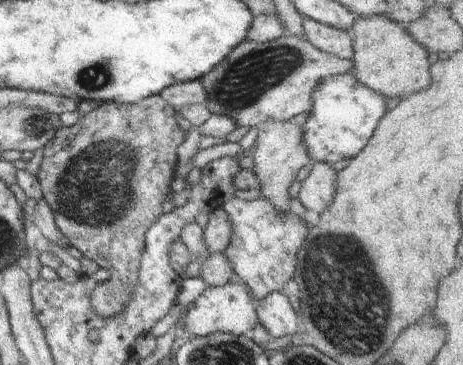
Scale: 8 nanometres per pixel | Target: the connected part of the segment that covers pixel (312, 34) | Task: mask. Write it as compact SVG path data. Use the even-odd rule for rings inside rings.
M304 18L303 32L304 38L317 49L341 59L352 60L354 53L350 31L343 31L342 29Z

